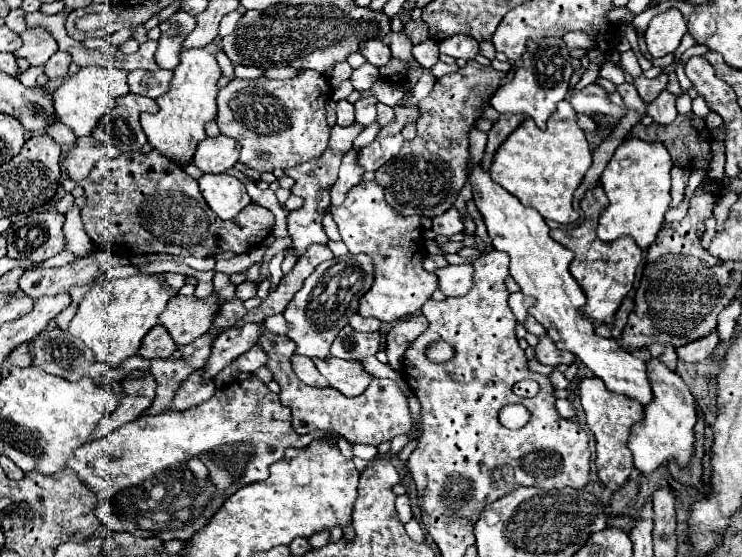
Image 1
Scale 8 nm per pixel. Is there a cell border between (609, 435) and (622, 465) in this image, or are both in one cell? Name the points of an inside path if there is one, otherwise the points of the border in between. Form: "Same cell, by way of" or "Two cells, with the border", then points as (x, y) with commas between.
Same cell, by way of (619, 450)

